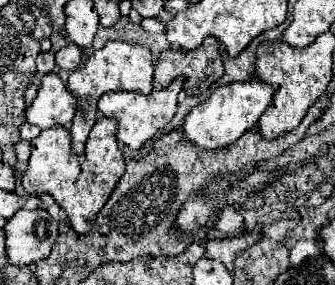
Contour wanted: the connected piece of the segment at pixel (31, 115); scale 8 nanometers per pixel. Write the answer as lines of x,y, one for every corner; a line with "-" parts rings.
44,74
38,96
26,108
26,122
38,128
70,128
76,114
76,98
66,90
58,74

